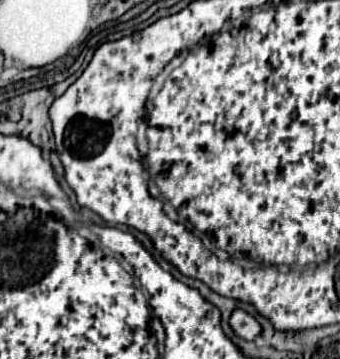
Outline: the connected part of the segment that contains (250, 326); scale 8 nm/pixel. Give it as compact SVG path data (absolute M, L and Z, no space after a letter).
M237 309L231 315L231 321L229 323L231 323L235 335L239 335L239 337L243 337L247 341L255 341L263 333L259 321L255 317L251 317L247 311L241 311L241 309Z

